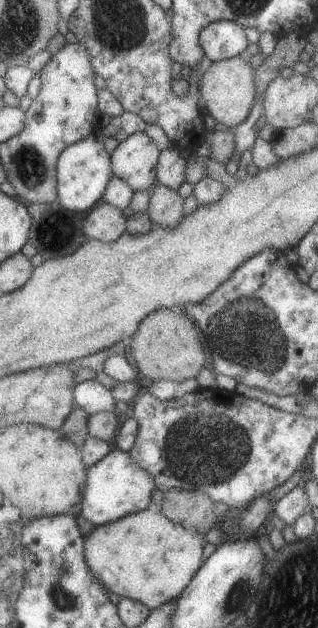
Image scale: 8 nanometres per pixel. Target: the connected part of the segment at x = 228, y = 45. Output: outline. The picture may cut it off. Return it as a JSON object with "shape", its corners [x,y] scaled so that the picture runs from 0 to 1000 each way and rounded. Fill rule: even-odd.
{"shape":[[[711,30],[654,37],[626,54],[626,72],[654,99],[767,88],[783,72],[767,48],[748,37]]]}

